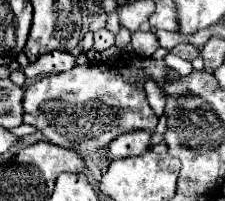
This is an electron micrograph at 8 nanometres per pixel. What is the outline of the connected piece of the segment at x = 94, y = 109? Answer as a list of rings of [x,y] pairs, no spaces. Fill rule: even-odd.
[[[122,56],[122,60],[114,64],[88,62],[84,66],[74,66],[68,72],[40,78],[24,92],[24,124],[42,130],[48,142],[76,150],[82,158],[96,154],[96,150],[108,146],[120,134],[136,130],[154,132],[158,116],[146,100],[144,80],[152,78],[158,86],[164,86],[164,82],[172,82],[168,76],[170,68],[164,60],[154,60],[152,56],[136,58],[138,64]],[[124,70],[130,72],[138,88],[134,88],[134,84],[124,78]]]

